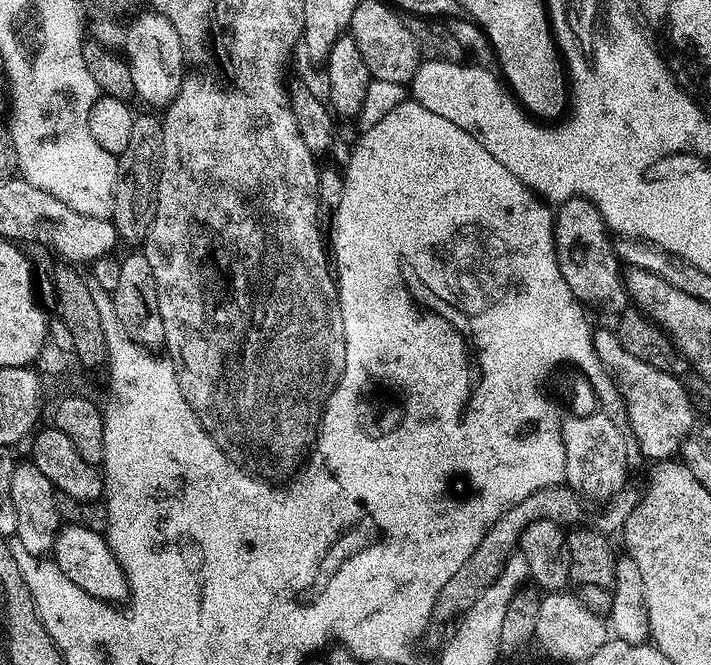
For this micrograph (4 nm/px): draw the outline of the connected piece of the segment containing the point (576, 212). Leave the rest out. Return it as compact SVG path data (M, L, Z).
M575 196L563 201L555 209L552 221L558 266L562 270L562 278L566 278L566 286L570 286L574 298L581 304L589 309L624 310L629 307L630 297L627 288L624 287L622 261L616 255L613 241L608 241L608 228L604 223L605 217L593 200Z

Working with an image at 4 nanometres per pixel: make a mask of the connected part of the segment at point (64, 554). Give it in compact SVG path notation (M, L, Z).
M67 524L57 531L50 553L51 559L62 570L62 574L66 574L66 578L70 578L74 586L86 590L86 594L113 606L119 605L119 600L127 601L128 579L107 539L84 524Z

